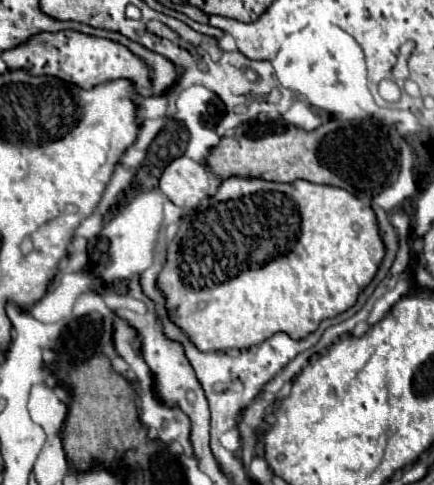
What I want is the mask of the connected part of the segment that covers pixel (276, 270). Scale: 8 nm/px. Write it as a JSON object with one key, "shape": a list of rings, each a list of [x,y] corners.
{"shape":[[[229,177],[221,183],[219,191],[209,199],[203,201],[197,209],[193,209],[189,215],[185,215],[177,235],[173,241],[167,245],[167,263],[163,271],[159,273],[159,287],[167,295],[167,309],[171,319],[189,333],[189,339],[197,345],[201,351],[227,351],[227,349],[243,349],[257,345],[265,339],[269,339],[277,331],[289,333],[293,339],[305,339],[309,333],[313,333],[323,319],[335,317],[349,309],[359,293],[373,281],[381,261],[385,257],[385,243],[379,231],[379,223],[375,217],[375,211],[371,205],[365,205],[357,195],[333,187],[333,185],[317,185],[305,179],[297,179],[293,183],[275,183],[275,181],[265,181],[265,179],[255,179],[255,177]]]}

